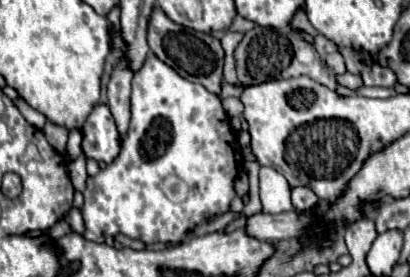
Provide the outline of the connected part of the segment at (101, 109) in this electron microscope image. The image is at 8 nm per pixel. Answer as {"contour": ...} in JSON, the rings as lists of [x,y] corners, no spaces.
{"contour":[[[98,104],[90,112],[82,132],[84,132],[82,150],[88,158],[110,164],[118,156],[120,136],[118,136],[118,130],[116,130],[116,124],[114,124],[108,104]]]}

